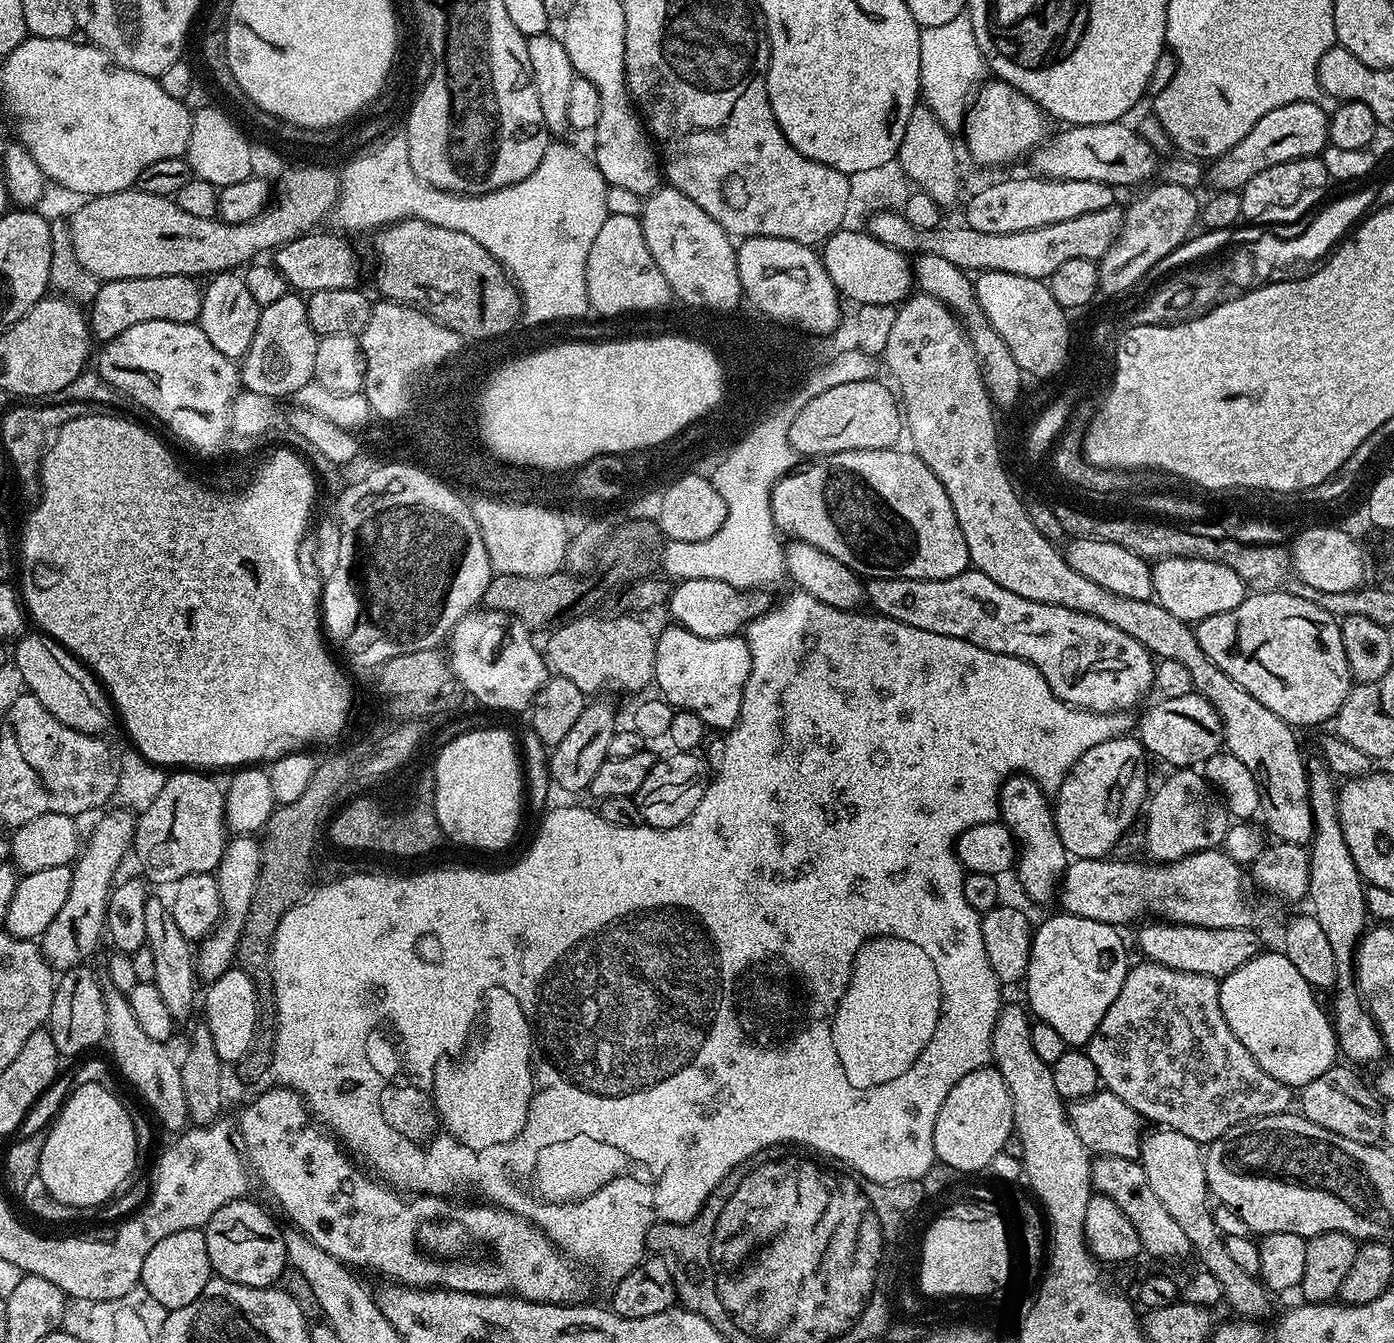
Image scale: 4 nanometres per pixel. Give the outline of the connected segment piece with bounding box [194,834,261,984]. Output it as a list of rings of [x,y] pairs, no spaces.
[[[240,834],[233,837],[220,859],[215,870],[218,882],[221,919],[213,928],[209,936],[199,943],[196,955],[197,977],[205,983],[212,983],[222,973],[227,972],[235,961],[236,948],[241,936],[242,927],[245,926],[246,914],[249,913],[250,902],[253,900],[254,890],[257,888],[257,878],[260,877],[261,852],[257,837],[250,834]]]

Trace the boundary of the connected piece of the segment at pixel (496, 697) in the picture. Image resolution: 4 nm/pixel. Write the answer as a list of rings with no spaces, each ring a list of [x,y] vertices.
[[[480,610],[469,612],[456,623],[450,637],[450,663],[459,687],[488,708],[501,708],[504,712],[520,712],[524,708],[525,711],[550,675],[544,653],[532,641],[532,636],[523,623],[512,622],[493,644],[487,644],[484,641],[483,614]]]

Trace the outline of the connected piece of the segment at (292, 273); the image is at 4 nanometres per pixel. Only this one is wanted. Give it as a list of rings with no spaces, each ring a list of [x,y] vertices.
[[[313,230],[275,249],[274,267],[284,275],[289,289],[300,294],[311,294],[318,290],[354,288],[361,283],[359,254],[344,241],[347,239],[343,235],[324,231]]]

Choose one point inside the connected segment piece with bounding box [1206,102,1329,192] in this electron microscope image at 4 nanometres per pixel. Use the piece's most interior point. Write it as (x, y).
(1296, 132)

